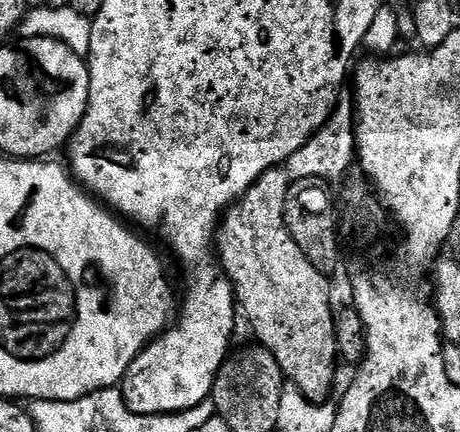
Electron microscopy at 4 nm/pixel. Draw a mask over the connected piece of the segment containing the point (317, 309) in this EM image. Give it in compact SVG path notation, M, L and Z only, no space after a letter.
M286 168L270 169L265 171L257 179L257 183L245 196L240 197L226 213L223 214L219 228L217 230L217 261L221 266L222 272L231 283L231 288L235 290L238 308L247 316L247 321L251 324L251 329L255 332L255 337L262 348L267 349L273 355L273 359L277 359L277 363L281 367L284 378L290 384L295 385L300 391L309 398L310 401L323 403L328 400L327 397L331 393L331 388L335 385L335 356L339 353L339 341L335 338L335 317L331 314L331 289L327 286L329 281L328 274L317 271L317 267L313 267L313 263L309 263L309 259L305 259L305 255L301 251L301 247L297 247L297 243L291 237L291 233L287 230L287 224L283 216L285 215L285 203L287 202L287 192L291 190L292 181L287 178Z

